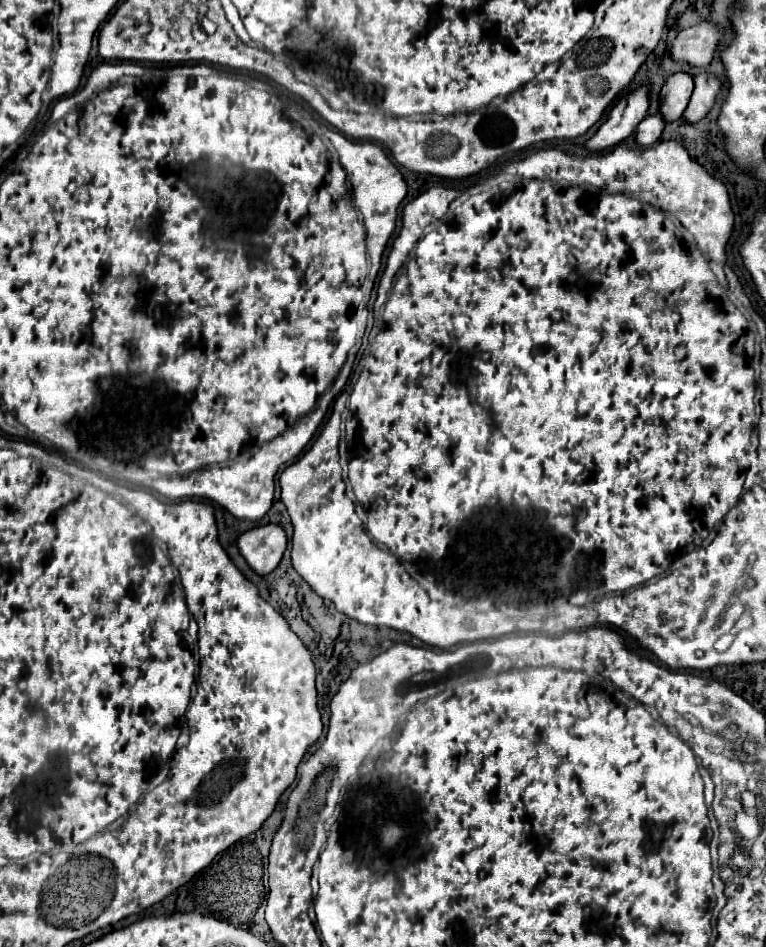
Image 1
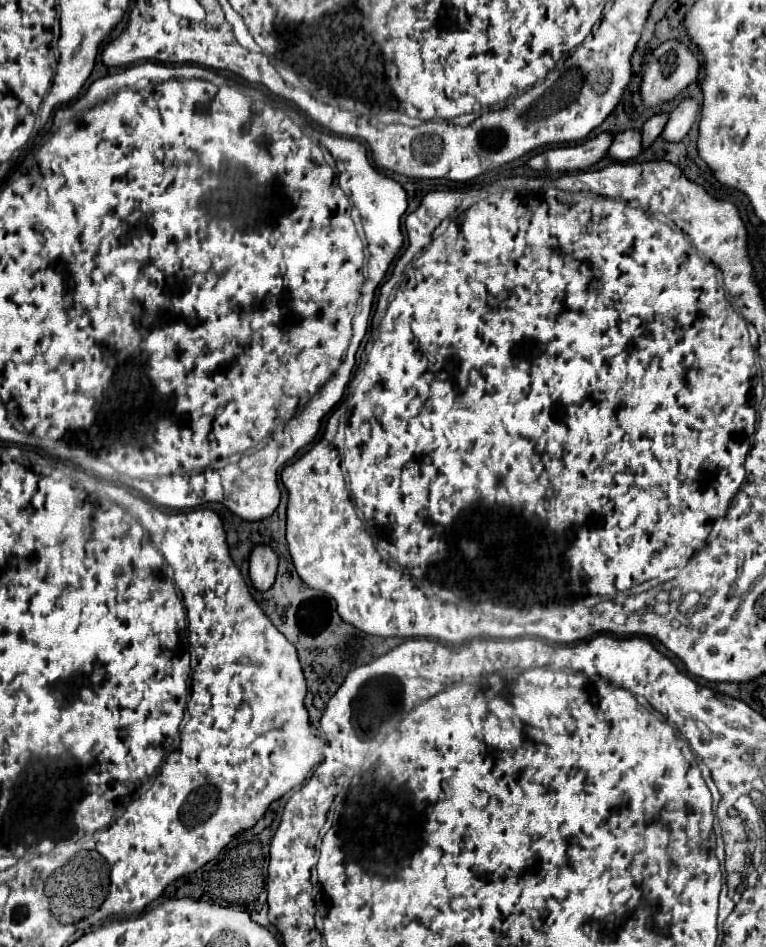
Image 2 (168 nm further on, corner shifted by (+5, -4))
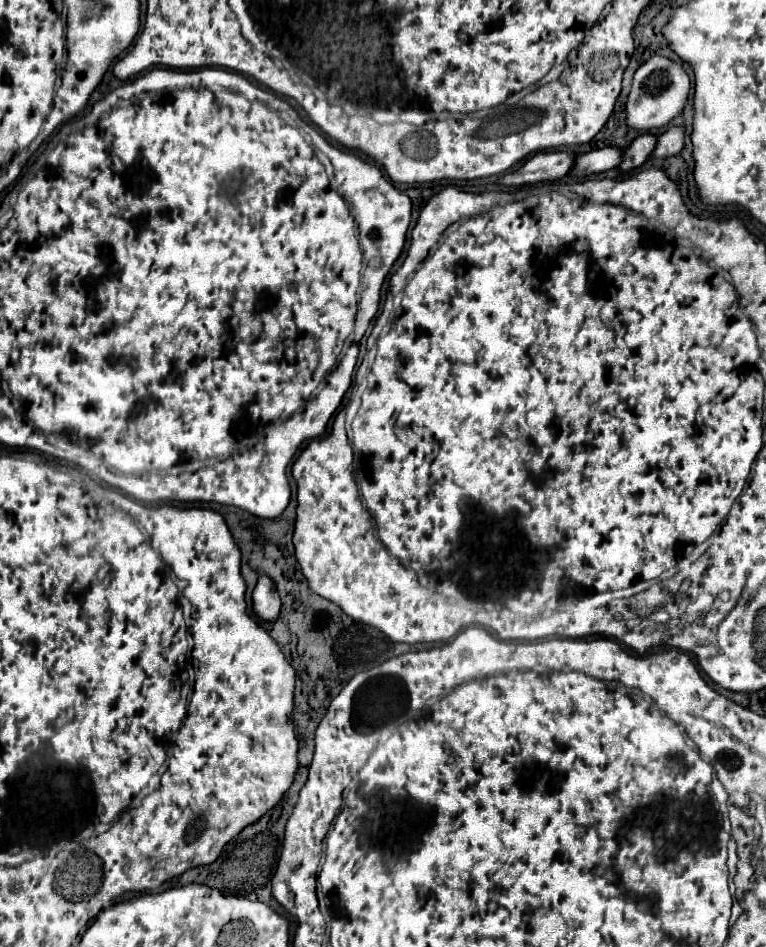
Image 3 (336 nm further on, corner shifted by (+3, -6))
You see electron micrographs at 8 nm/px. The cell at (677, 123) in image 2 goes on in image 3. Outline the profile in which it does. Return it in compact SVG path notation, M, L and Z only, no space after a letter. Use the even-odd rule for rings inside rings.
M668 128L656 142L656 148L652 152L654 158L668 158L676 156L682 150L684 144L684 130L682 128Z

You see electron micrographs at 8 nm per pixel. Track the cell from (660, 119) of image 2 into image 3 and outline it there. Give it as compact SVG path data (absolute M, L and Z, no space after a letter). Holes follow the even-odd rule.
M640 134L622 154L622 162L618 164L620 172L632 172L638 166L642 166L646 162L646 158L652 154L656 144L656 136L652 134Z

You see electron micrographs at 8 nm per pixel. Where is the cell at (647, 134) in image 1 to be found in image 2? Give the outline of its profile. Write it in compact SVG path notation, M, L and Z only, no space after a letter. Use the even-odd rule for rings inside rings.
M624 130L614 136L614 142L608 154L614 160L634 160L642 152L642 132L640 130Z

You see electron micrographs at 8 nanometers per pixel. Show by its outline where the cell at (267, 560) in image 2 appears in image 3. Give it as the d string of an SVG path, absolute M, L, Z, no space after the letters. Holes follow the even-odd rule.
M260 576L252 600L254 600L252 608L254 608L254 614L258 618L262 618L264 622L274 622L278 618L282 602L280 602L280 596L274 590L274 584L270 582L270 578Z

